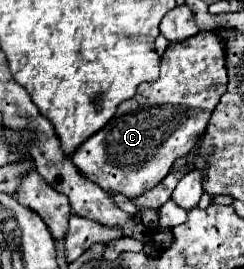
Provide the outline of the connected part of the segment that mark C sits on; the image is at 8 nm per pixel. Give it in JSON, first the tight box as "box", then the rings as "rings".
{"box":[71,31,227,197],"rings":[[[199,31],[191,39],[169,43],[161,55],[161,75],[153,83],[141,83],[137,93],[117,107],[115,117],[95,135],[91,135],[83,147],[75,149],[71,161],[85,177],[97,183],[103,191],[117,191],[125,197],[137,197],[151,191],[171,169],[175,159],[185,157],[197,139],[207,129],[209,117],[217,107],[221,95],[227,91],[227,67],[225,67],[225,41],[219,33]]]}

